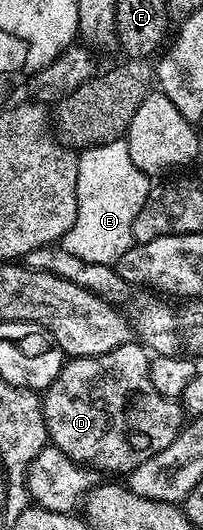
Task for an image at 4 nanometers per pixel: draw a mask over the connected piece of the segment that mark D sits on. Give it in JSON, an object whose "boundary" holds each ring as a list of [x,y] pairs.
{"boundary":[[[129,342],[118,346],[114,350],[100,354],[96,357],[80,357],[78,359],[67,359],[62,365],[60,374],[50,387],[45,389],[44,395],[41,397],[42,413],[44,414],[44,422],[46,423],[46,435],[49,443],[55,448],[59,448],[64,454],[68,454],[68,458],[75,460],[80,466],[87,469],[95,470],[99,468],[102,472],[122,472],[129,474],[136,466],[140,466],[140,462],[148,462],[148,458],[152,458],[152,454],[160,454],[160,450],[164,450],[164,446],[168,446],[178,436],[184,427],[184,413],[182,405],[178,400],[169,400],[164,398],[156,390],[156,386],[152,386],[152,378],[150,377],[150,361],[147,349],[143,348],[137,342]]]}

